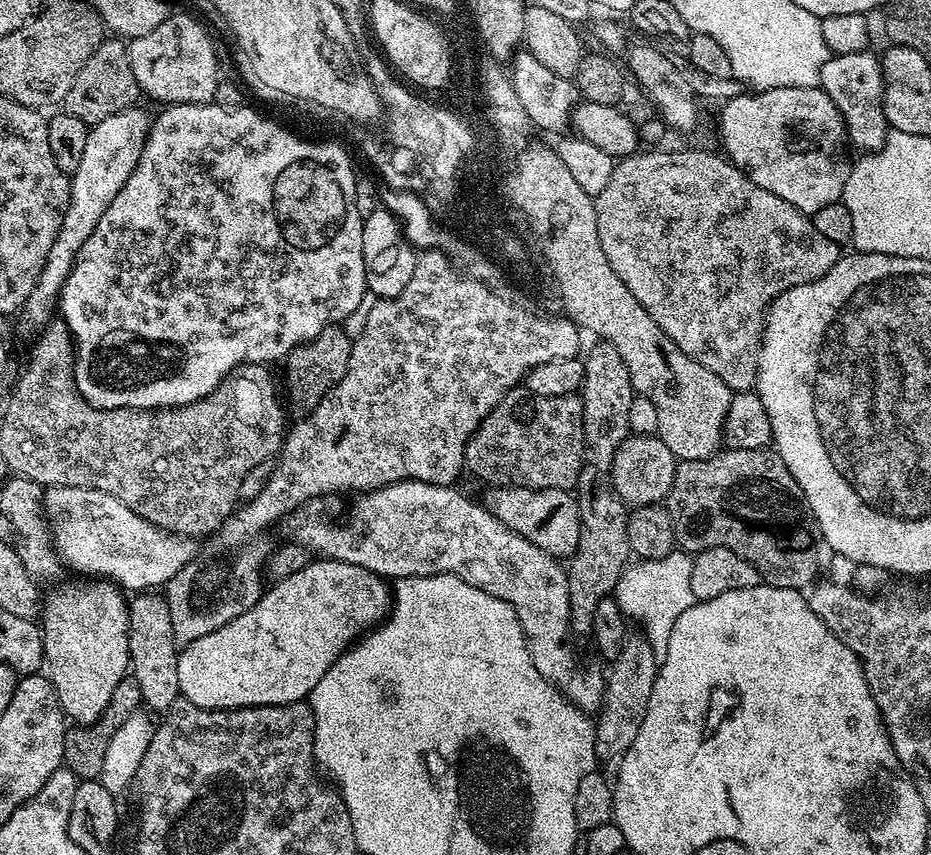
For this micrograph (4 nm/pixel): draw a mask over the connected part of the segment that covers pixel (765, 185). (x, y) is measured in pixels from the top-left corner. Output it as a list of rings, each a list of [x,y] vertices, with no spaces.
[[[819,86],[766,88],[752,95],[756,96],[741,94],[721,107],[724,109],[720,112],[720,140],[724,143],[723,151],[727,159],[742,169],[762,190],[778,194],[778,198],[790,202],[790,206],[805,214],[822,210],[822,206],[841,203],[848,181],[850,159],[846,147],[849,143],[848,127],[838,106],[834,106],[834,102]]]

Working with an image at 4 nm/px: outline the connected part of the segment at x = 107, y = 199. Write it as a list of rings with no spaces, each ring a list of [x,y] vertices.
[[[140,106],[110,114],[110,118],[102,118],[102,122],[89,127],[82,162],[78,162],[78,170],[70,174],[70,202],[58,230],[58,238],[54,238],[54,246],[50,246],[50,254],[46,254],[42,274],[38,274],[38,282],[34,290],[30,290],[30,298],[26,298],[22,309],[22,316],[30,323],[43,326],[57,315],[60,291],[74,266],[76,252],[82,248],[82,242],[86,242],[86,238],[94,234],[98,218],[102,218],[102,214],[106,214],[106,206],[110,206],[110,202],[118,198],[118,190],[126,186],[126,178],[134,174],[138,158],[142,158],[149,127],[150,116]]]

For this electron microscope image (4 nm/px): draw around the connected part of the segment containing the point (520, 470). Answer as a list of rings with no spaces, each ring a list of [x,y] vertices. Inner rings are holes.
[[[526,386],[511,388],[504,397],[490,410],[490,414],[478,426],[478,430],[468,440],[464,451],[464,462],[467,471],[473,472],[480,480],[485,480],[485,485],[499,486],[502,488],[562,488],[565,490],[575,489],[578,482],[578,474],[584,465],[584,427],[582,426],[583,399],[579,395],[559,396],[558,398],[542,398],[542,394],[534,394]]]

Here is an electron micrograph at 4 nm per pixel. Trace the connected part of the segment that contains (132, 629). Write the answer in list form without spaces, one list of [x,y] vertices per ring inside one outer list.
[[[153,591],[137,593],[128,606],[128,653],[131,675],[140,686],[143,703],[149,711],[162,714],[179,699],[179,647],[174,638],[173,622],[167,599]]]

